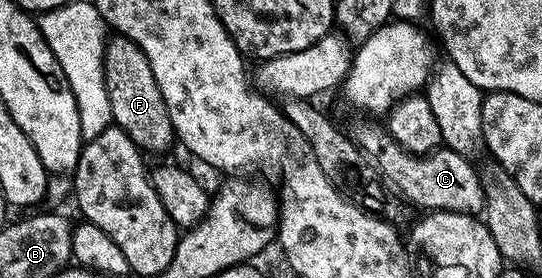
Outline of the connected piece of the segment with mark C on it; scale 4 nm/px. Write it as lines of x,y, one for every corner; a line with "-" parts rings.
376,120
357,121
351,130
351,138
366,158
377,164
382,178
410,205
421,209
441,209
446,214
468,213
477,215
484,210
485,196
483,183
476,164
468,157
447,148
439,148
428,155
409,153
400,143
393,140
384,124
376,125

